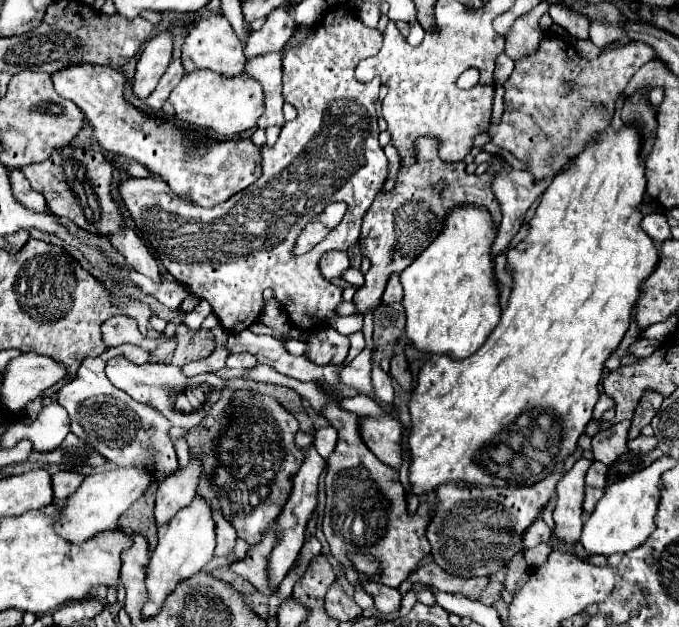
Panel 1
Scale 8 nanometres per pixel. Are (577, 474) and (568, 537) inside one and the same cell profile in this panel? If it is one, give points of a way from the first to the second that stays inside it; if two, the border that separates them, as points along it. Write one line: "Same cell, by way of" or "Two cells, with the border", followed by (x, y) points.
Same cell, by way of (563, 516)

